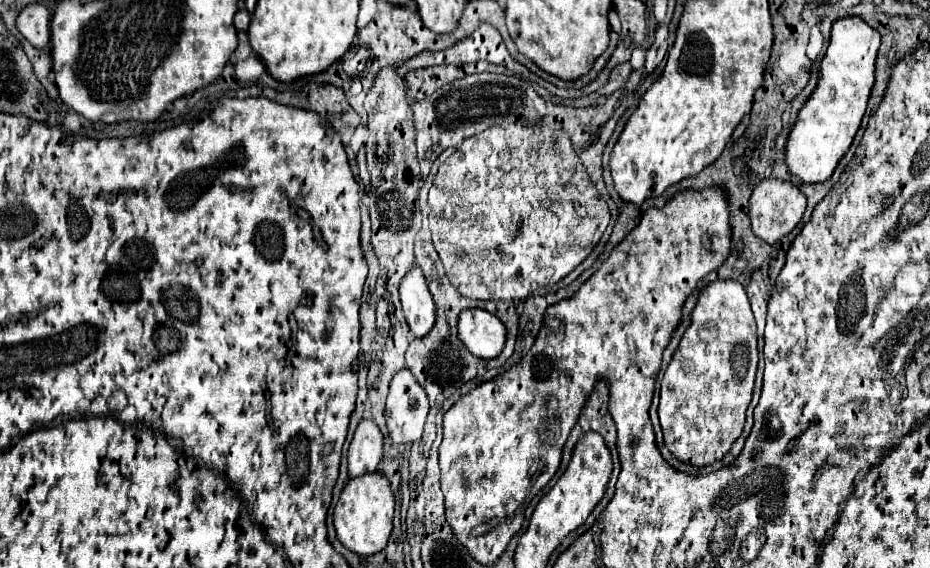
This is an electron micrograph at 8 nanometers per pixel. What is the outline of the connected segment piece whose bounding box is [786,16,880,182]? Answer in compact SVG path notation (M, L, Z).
M848 16L834 22L830 46L822 60L818 86L810 100L802 106L786 142L786 164L790 172L802 182L828 180L842 156L850 150L866 112L870 90L874 86L874 64L878 46L878 30L868 26L862 18Z

